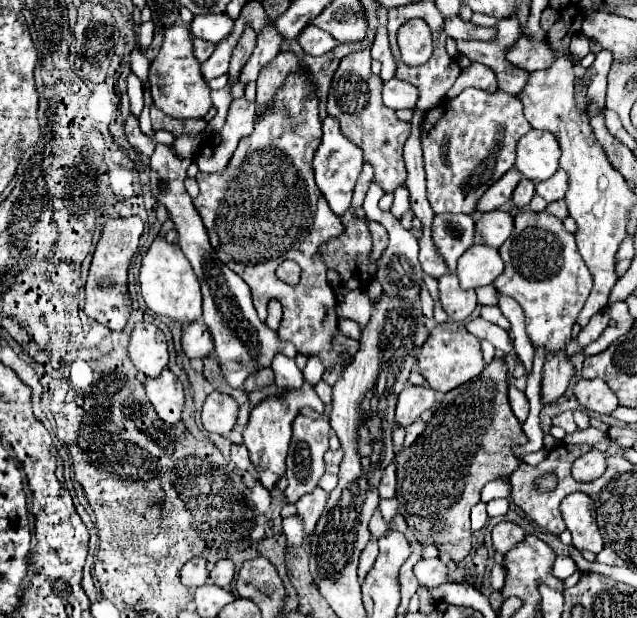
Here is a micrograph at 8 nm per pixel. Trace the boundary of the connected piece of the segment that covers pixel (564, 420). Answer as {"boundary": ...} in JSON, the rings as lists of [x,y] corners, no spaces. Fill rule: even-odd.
{"boundary":[[[571,411],[553,417],[553,425],[563,427],[567,433],[575,433],[575,431],[577,431],[577,425],[575,425],[575,421],[573,421],[573,413],[571,413]]]}

